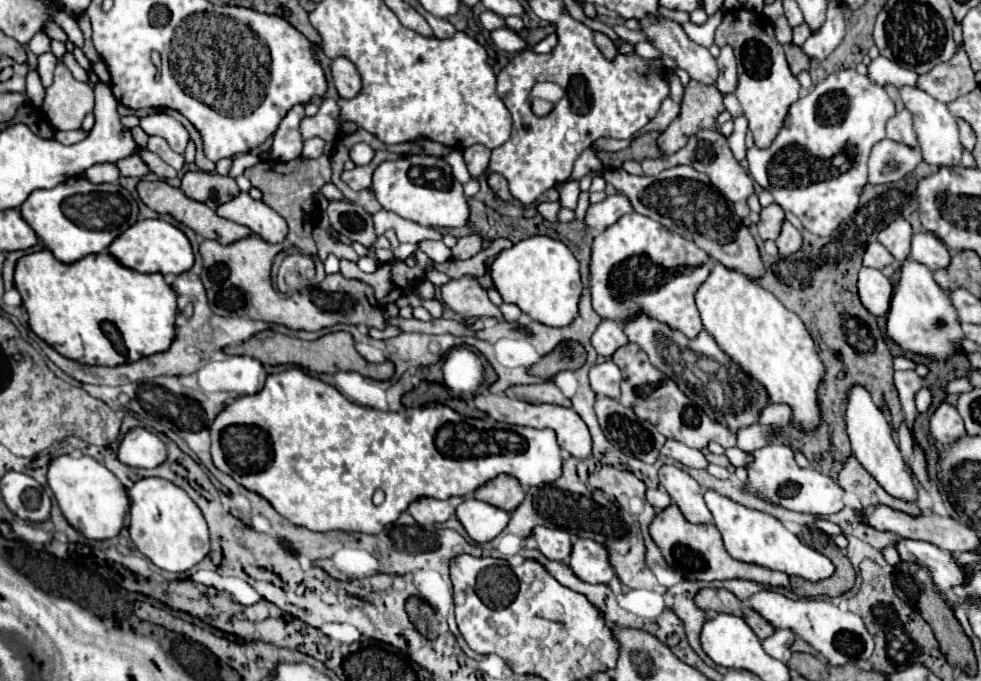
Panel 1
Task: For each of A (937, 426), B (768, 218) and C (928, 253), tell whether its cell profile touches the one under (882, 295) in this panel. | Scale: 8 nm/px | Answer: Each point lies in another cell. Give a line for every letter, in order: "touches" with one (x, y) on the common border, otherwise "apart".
A: apart
B: apart
C: apart

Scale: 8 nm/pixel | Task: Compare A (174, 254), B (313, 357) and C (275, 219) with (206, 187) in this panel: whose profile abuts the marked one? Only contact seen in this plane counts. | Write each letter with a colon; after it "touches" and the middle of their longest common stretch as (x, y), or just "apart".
A: apart
B: apart
C: touches (227, 200)

